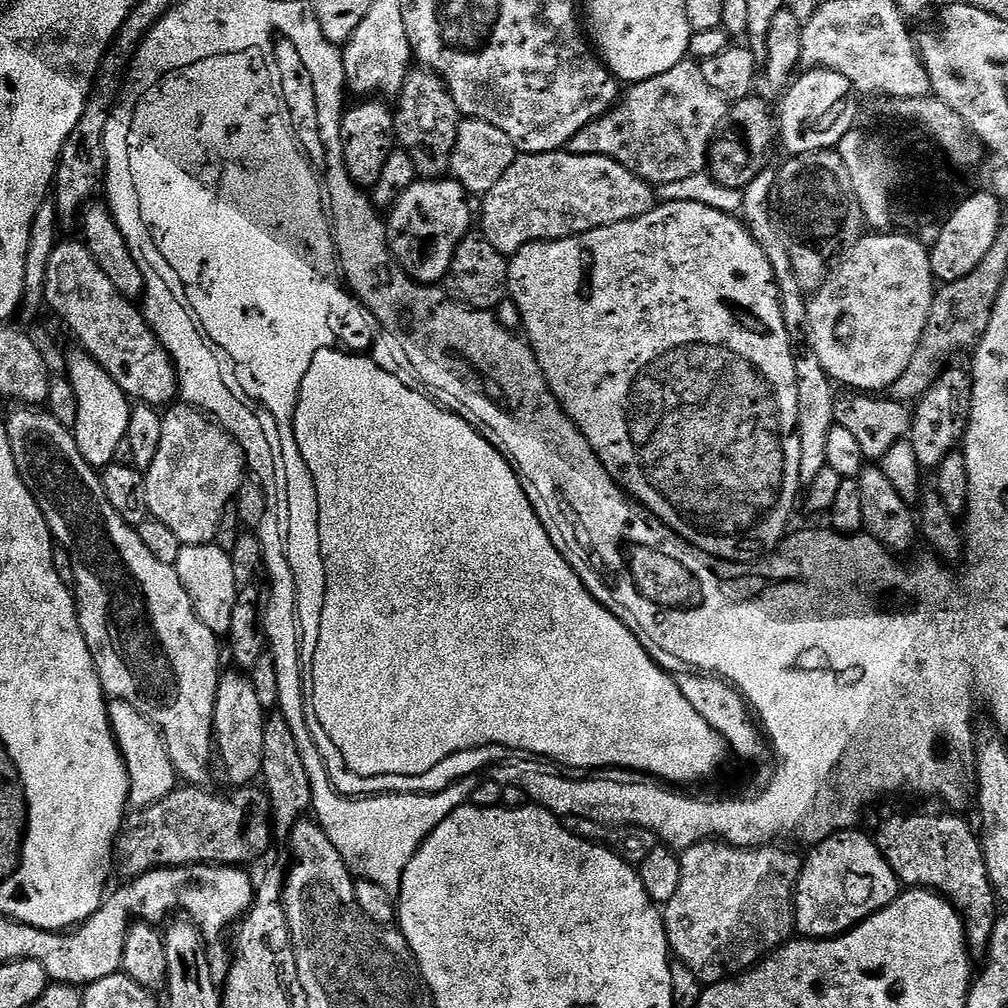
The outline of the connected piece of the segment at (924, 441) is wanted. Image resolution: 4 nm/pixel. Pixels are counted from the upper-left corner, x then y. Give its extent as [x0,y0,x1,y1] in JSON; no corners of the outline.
[910,367,972,470]

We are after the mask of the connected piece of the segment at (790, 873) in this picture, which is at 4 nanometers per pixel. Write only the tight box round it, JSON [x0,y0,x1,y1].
[663,839,804,985]

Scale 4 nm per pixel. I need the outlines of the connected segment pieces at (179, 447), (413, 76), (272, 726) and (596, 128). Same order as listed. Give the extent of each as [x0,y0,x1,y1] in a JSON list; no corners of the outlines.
[[144,402,246,545],[394,67,462,177],[260,710,312,834],[566,58,729,184]]

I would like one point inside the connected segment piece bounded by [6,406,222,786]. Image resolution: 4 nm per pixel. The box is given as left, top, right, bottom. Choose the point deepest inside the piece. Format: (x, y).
(150, 649)

